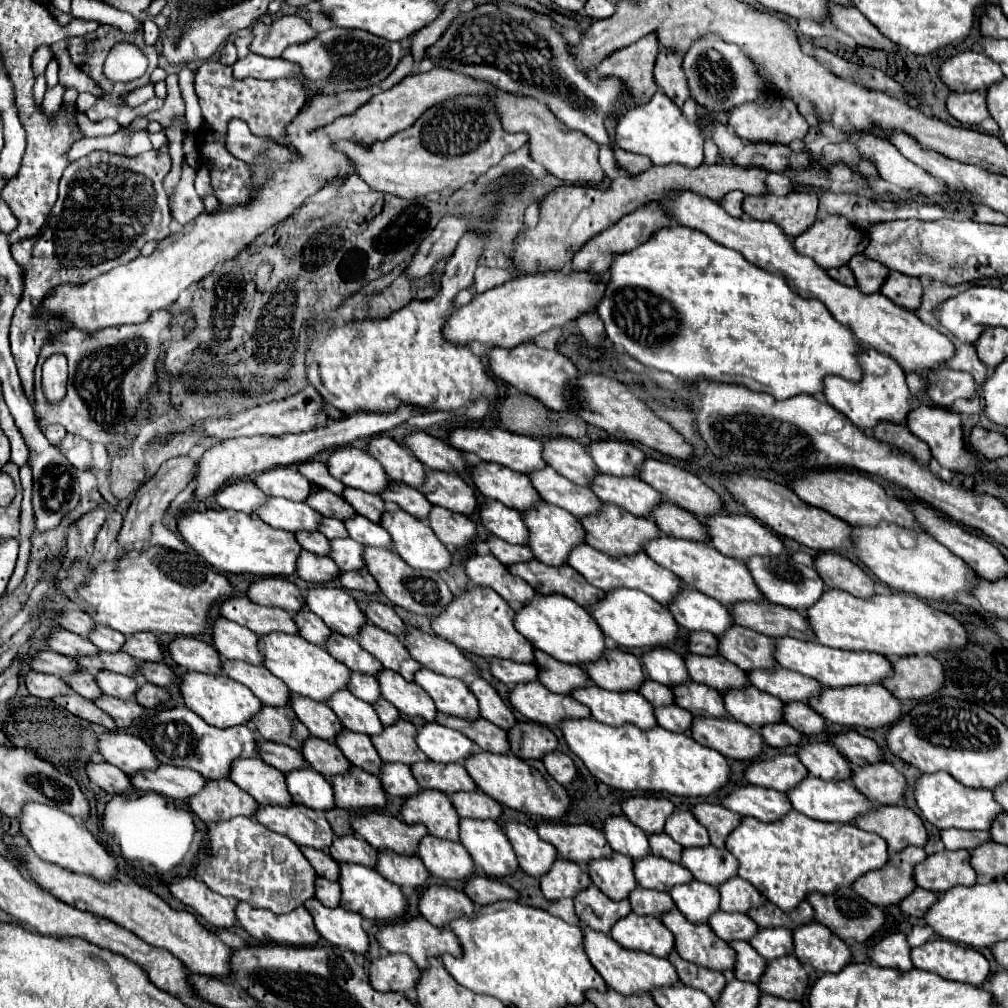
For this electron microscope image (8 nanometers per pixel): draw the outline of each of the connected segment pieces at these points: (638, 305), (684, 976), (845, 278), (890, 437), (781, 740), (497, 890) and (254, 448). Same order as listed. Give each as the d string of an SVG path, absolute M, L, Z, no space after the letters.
M680 224L658 228L636 250L612 258L606 294L596 312L614 346L620 346L644 366L672 372L686 382L708 378L746 384L750 390L786 400L796 394L822 392L822 378L828 374L850 378L852 382L862 376L856 362L858 342L850 328L838 324L820 300L804 300L788 288L782 276L750 264L740 252Z
M672 952L668 960L676 966L682 984L686 984L690 988L696 988L696 990L702 990L704 994L710 996L712 1002L718 1002L720 992L726 986L726 978L724 978L722 972L714 972L714 970L684 962L676 952Z
M840 266L840 268L832 268L828 270L828 276L832 276L834 280L838 280L840 284L846 284L846 286L856 286L856 280L854 280L854 274L848 266Z
M878 422L874 426L874 436L878 440L884 440L908 454L912 454L916 460L930 464L932 456L928 450L928 444L922 442L920 438L916 438L912 432L908 432L906 424L894 424L894 422Z
M768 724L762 728L762 738L768 746L784 748L784 746L800 746L804 742L804 734L792 728L790 724Z
M474 876L466 882L464 886L464 892L478 904L478 906L488 906L488 904L494 904L494 902L500 902L500 900L518 900L518 892L500 882L500 880L492 880L492 878L480 878L480 876Z
M400 406L392 414L372 414L372 412L358 412L354 416L346 416L344 420L330 420L324 428L316 428L312 432L304 434L284 434L284 436L250 436L250 438L234 438L234 440L222 440L220 444L214 444L210 450L204 452L204 456L196 462L194 472L194 498L206 500L214 496L224 484L236 482L242 478L250 478L252 474L266 472L274 466L288 466L296 462L306 462L314 458L322 450L332 450L340 446L348 446L358 438L376 436L378 432L388 432L408 420L410 416L418 414L416 406Z

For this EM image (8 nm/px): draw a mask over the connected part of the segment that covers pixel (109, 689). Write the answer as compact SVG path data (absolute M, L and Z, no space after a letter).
M100 670L96 674L96 682L104 694L116 698L134 698L138 690L138 682L132 676L124 676L108 670Z

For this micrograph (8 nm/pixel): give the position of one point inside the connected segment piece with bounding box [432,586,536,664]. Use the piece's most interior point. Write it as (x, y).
(480, 622)

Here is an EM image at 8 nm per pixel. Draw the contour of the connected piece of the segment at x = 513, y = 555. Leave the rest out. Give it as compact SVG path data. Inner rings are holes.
M496 536L488 538L488 546L490 552L504 564L504 566L512 566L518 562L530 562L534 560L534 554L528 546L518 546L518 544L508 544Z

